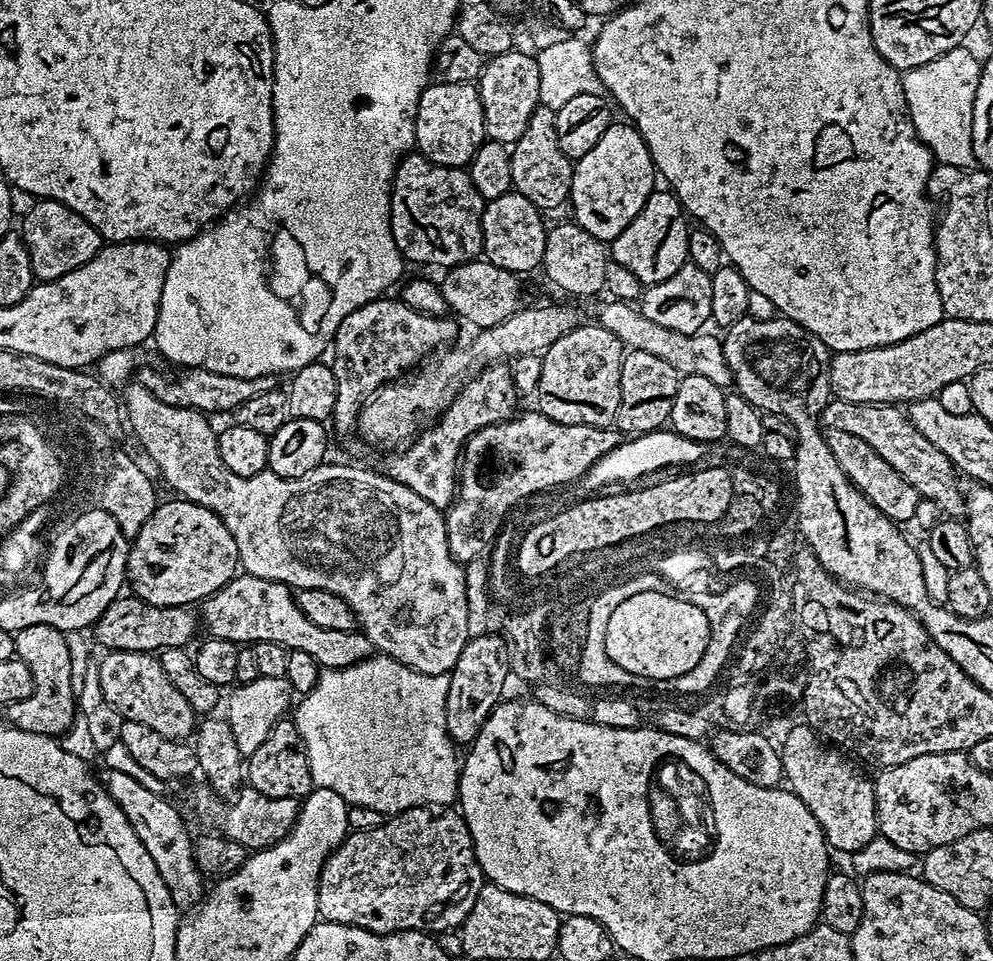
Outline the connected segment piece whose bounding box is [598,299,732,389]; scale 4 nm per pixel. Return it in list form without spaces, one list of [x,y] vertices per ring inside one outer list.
[[[618,299],[608,303],[612,304],[601,310],[598,323],[610,330],[610,334],[614,334],[614,338],[618,338],[618,342],[622,342],[627,351],[646,350],[646,354],[654,354],[657,358],[662,358],[662,362],[674,366],[681,377],[710,378],[714,386],[722,389],[727,389],[732,384],[732,372],[724,362],[724,346],[719,335],[711,336],[708,330],[701,330],[696,334],[678,334],[650,322],[640,313],[639,307],[631,303]]]

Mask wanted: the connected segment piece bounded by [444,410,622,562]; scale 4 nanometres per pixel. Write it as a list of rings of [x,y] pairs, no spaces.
[[[538,410],[531,411],[521,411],[510,420],[486,426],[464,443],[458,460],[458,495],[444,518],[454,559],[467,562],[483,557],[515,504],[535,492],[562,488],[577,480],[598,458],[622,443],[621,433],[615,427],[563,424],[546,418]]]

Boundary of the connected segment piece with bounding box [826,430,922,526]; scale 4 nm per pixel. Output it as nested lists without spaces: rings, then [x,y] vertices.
[[[827,430],[826,439],[830,446],[830,454],[834,454],[834,462],[842,466],[846,478],[850,478],[852,485],[882,515],[893,520],[898,526],[904,526],[907,520],[915,518],[916,511],[919,510],[920,504],[922,505],[922,497],[918,490],[914,490],[914,486],[910,486],[910,482],[906,482],[906,478],[902,478],[902,474],[898,474],[898,470],[894,470],[894,466],[890,466],[890,462],[885,462],[878,454],[874,454],[874,449],[862,442],[862,438],[846,434],[846,430]]]

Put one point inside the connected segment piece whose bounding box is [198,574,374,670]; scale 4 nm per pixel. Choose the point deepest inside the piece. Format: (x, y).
(246, 610)

